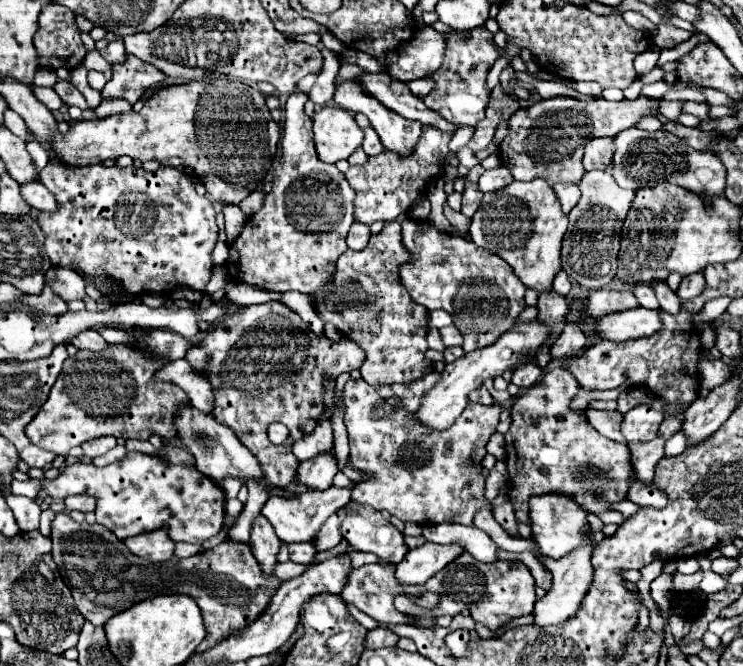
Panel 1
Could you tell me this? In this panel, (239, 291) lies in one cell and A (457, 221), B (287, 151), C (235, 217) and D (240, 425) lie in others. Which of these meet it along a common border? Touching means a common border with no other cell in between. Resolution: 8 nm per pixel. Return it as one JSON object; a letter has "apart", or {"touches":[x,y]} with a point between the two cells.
{"A":"apart","B":{"touches":[256,287]},"C":"apart","D":{"touches":[258,303]}}

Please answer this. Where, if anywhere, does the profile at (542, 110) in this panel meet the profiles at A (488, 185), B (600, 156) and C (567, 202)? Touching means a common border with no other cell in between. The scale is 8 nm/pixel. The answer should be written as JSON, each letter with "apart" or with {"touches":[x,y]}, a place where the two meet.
{"A":{"touches":[508,170]},"B":{"touches":[586,144]},"C":{"touches":[565,182]}}

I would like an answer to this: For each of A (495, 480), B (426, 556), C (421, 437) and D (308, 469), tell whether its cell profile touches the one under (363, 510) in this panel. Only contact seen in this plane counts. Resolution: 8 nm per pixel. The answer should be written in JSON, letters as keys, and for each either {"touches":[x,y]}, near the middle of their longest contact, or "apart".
{"A":"apart","B":{"touches":[402,558]},"C":{"touches":[367,504]},"D":"apart"}

